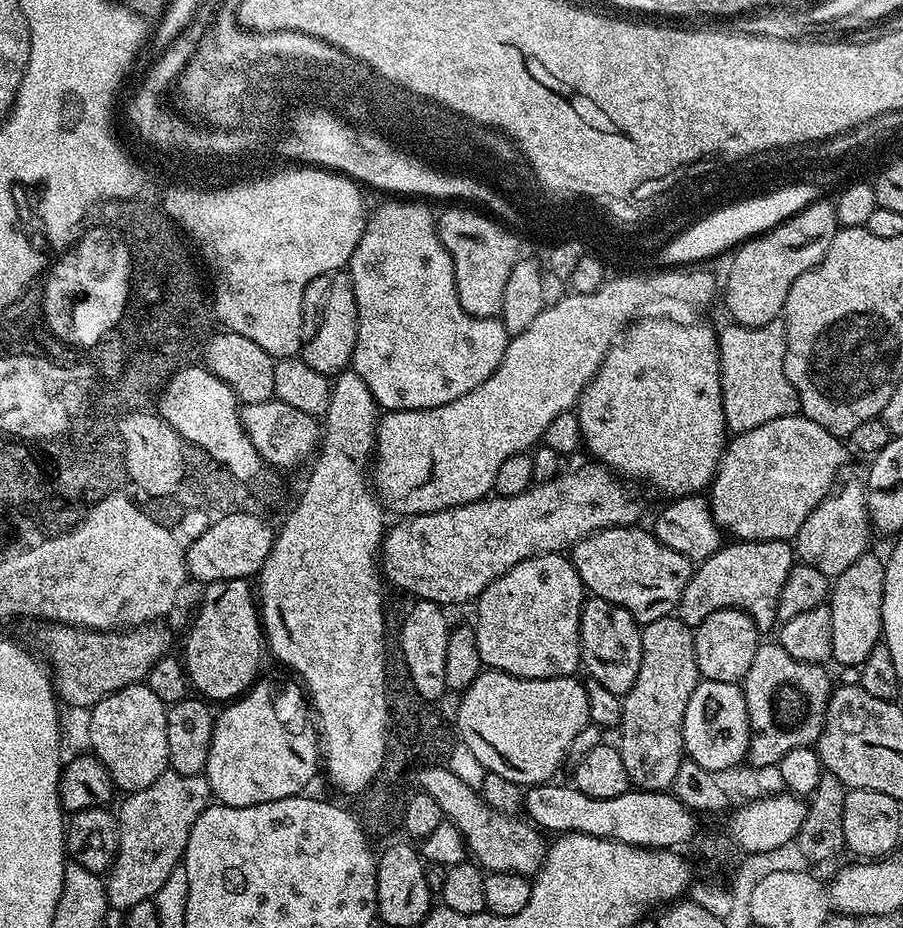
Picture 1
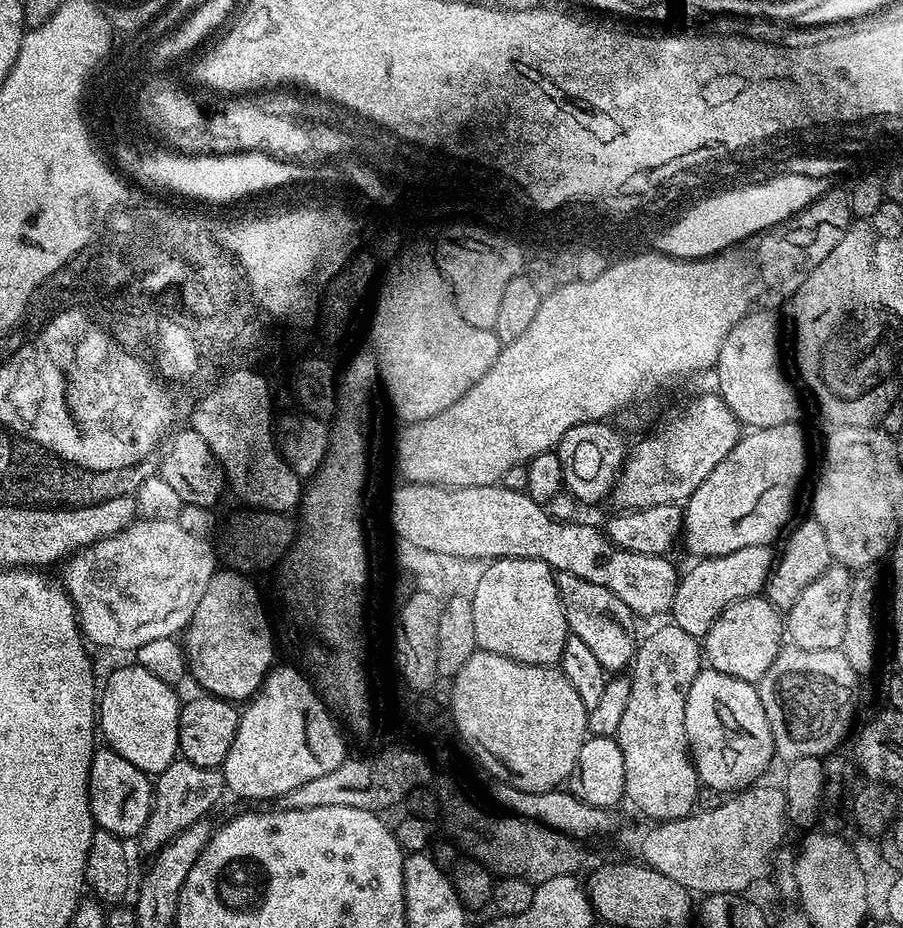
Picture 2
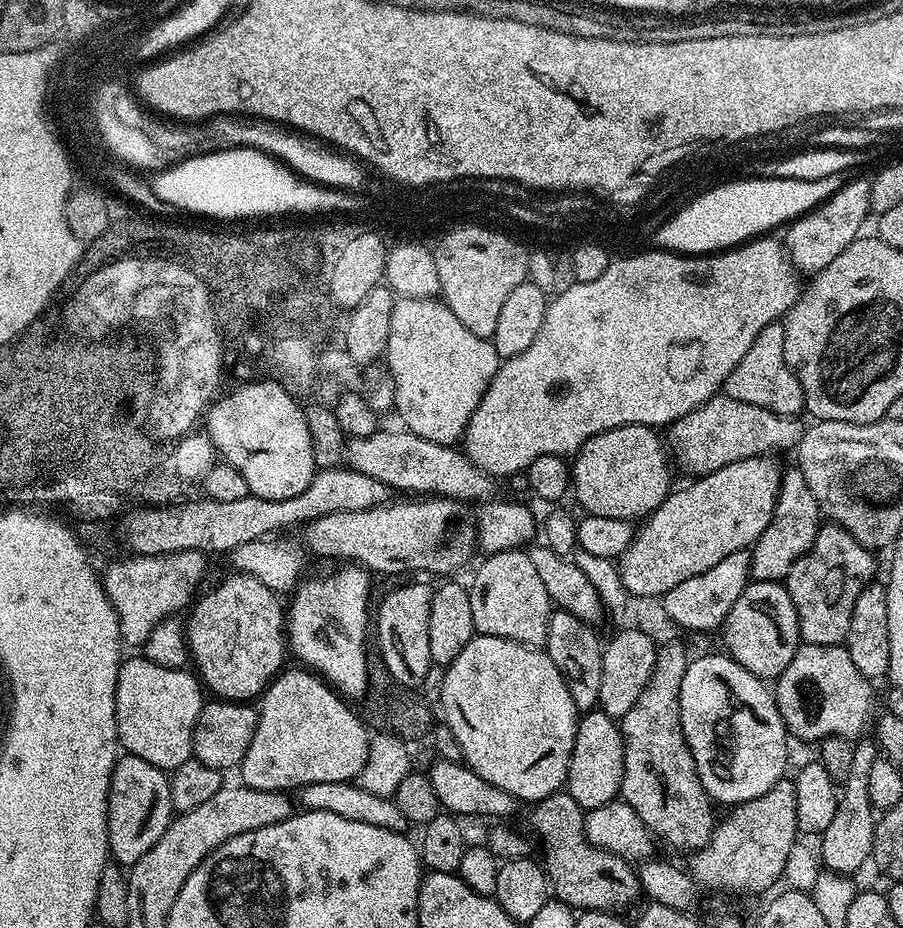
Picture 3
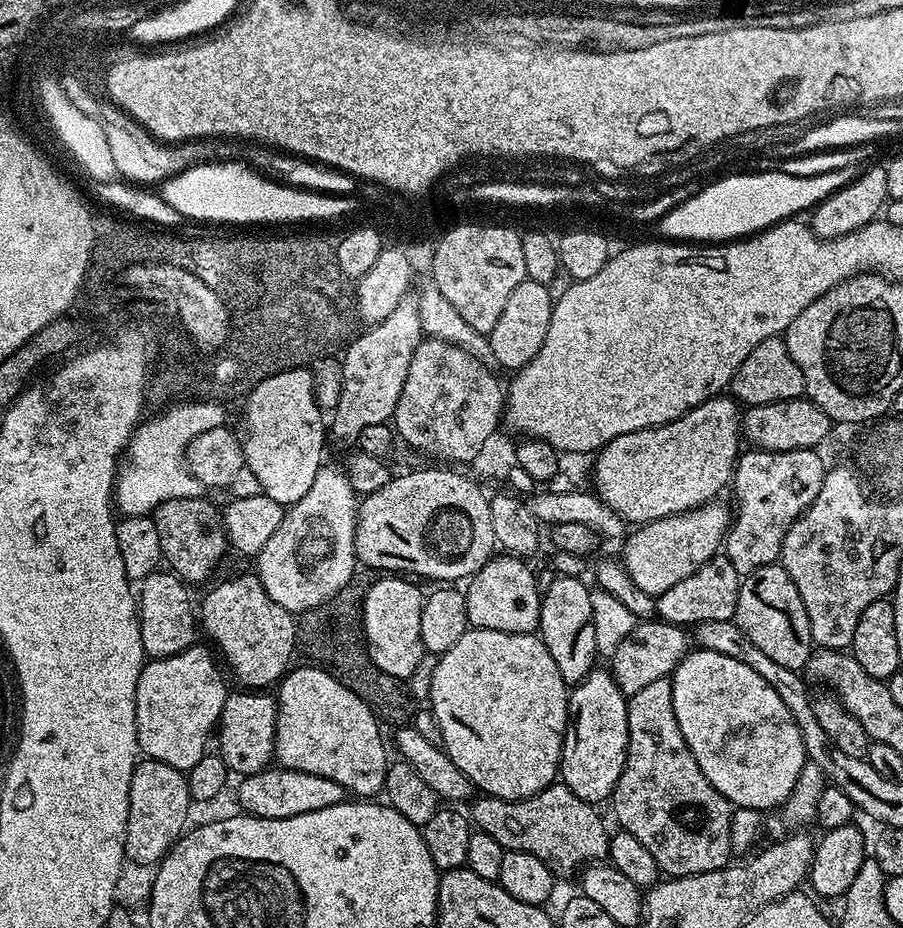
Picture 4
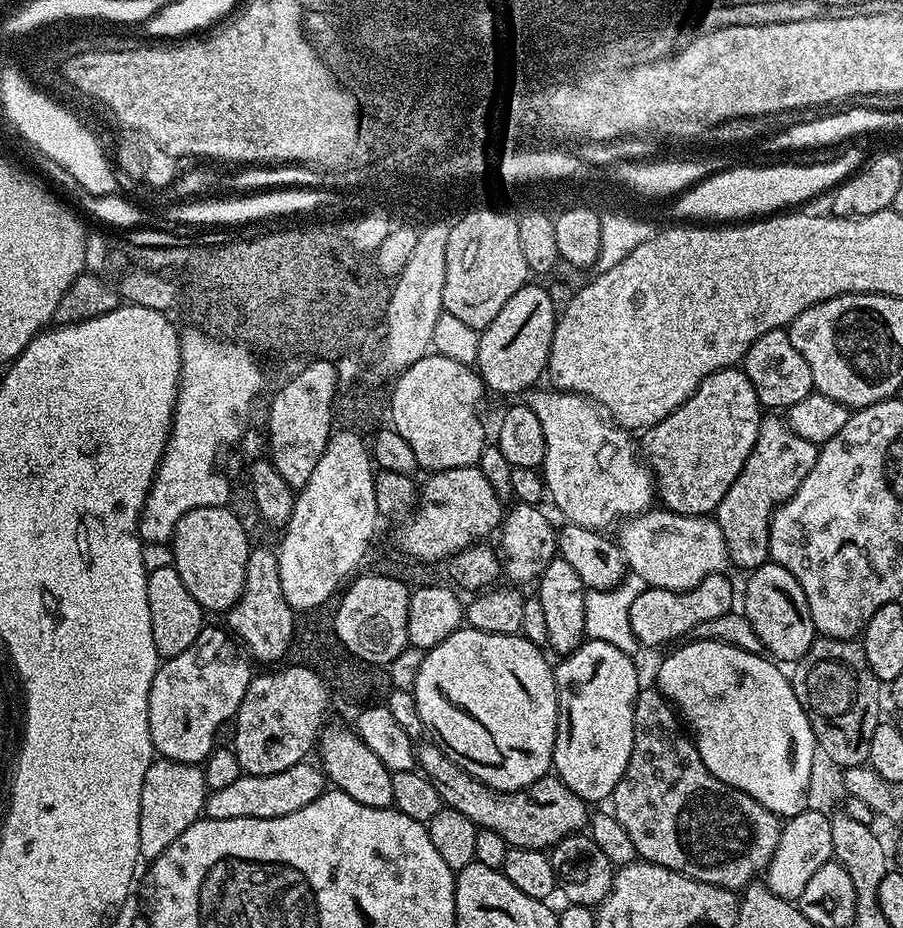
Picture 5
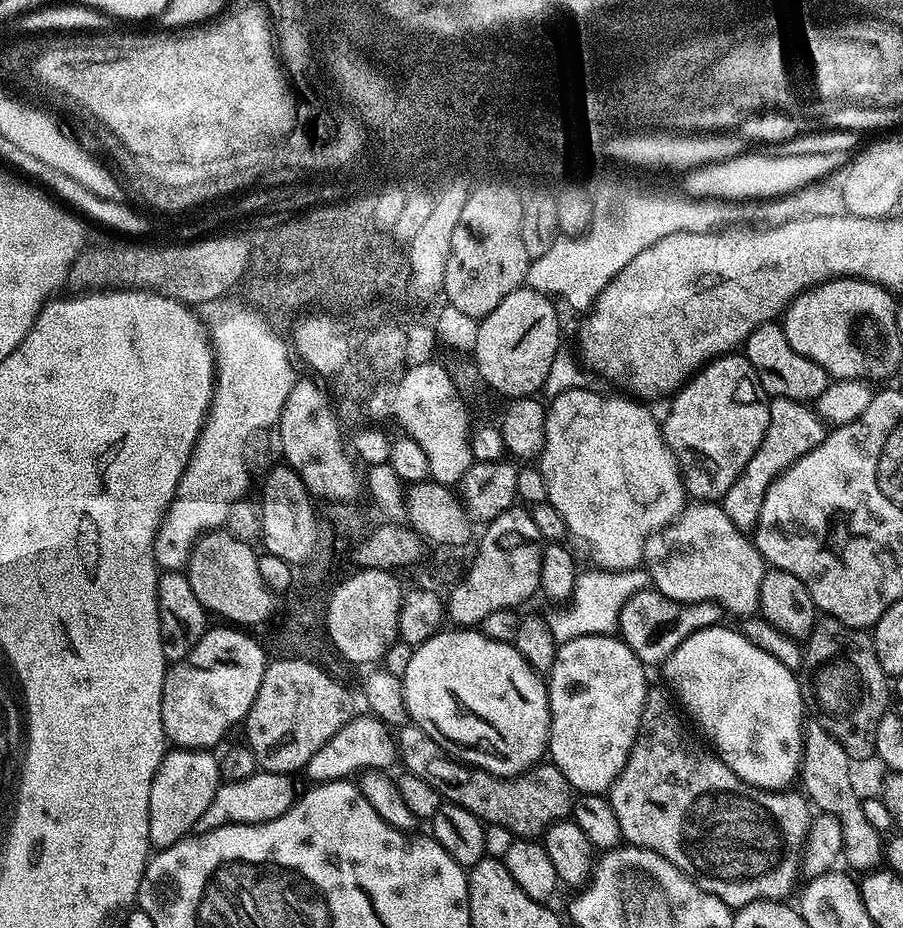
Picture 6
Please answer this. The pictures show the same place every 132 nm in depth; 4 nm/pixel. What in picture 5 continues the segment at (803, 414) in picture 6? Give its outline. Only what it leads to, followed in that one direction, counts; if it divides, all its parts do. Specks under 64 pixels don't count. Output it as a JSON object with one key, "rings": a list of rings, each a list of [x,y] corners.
{"rings":[[[768,414],[761,419],[754,450],[750,450],[746,466],[742,466],[738,478],[734,478],[734,486],[726,490],[726,498],[718,502],[714,513],[722,530],[722,538],[726,538],[728,559],[733,565],[751,570],[769,563],[768,543],[772,515],[795,494],[798,486],[802,486],[806,474],[814,470],[814,462],[819,453],[817,444],[806,442],[806,438],[798,438],[798,434],[790,430],[783,415]]]}

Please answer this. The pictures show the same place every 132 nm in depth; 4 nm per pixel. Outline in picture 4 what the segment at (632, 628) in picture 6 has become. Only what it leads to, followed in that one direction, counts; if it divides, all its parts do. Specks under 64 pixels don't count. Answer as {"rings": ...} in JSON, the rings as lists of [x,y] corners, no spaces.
{"rings":[[[723,554],[712,556],[708,562],[690,575],[675,583],[670,590],[655,597],[656,615],[670,624],[695,626],[706,622],[732,620],[738,606],[738,594],[742,577]]]}

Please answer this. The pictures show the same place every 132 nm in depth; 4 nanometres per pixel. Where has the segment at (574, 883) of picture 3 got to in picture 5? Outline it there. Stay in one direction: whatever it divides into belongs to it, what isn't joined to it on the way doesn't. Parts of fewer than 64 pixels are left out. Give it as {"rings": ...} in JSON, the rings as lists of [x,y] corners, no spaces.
{"rings":[[[421,743],[417,747],[416,763],[419,771],[430,778],[430,782],[434,782],[434,790],[438,790],[445,805],[458,810],[458,814],[466,814],[466,818],[470,818],[470,822],[474,822],[477,828],[502,834],[504,841],[511,847],[550,850],[562,838],[577,835],[587,825],[590,819],[589,805],[578,798],[570,786],[561,782],[559,776],[549,774],[529,788],[503,792],[486,786],[486,782],[474,778],[474,774],[462,770],[462,766],[458,766],[446,755],[439,743],[431,743]]]}

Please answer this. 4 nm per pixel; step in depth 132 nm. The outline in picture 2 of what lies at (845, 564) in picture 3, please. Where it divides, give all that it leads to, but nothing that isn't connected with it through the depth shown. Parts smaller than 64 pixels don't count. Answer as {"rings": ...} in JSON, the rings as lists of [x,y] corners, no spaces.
{"rings":[[[830,566],[825,572],[818,574],[814,582],[808,586],[794,601],[794,606],[786,609],[786,615],[783,617],[784,631],[787,639],[794,646],[802,650],[834,650],[842,649],[842,638],[846,634],[846,602],[850,598],[850,586],[852,585],[852,576],[849,569],[843,566]]]}

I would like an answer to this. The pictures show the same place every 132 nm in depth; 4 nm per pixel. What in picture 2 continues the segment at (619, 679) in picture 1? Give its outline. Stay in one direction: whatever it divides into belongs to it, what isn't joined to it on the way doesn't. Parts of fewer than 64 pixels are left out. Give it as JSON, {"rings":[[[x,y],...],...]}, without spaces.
{"rings":[[[556,572],[556,585],[562,598],[569,633],[586,642],[586,646],[598,657],[598,662],[602,662],[605,672],[623,673],[631,665],[638,647],[638,636],[632,633],[634,613],[628,609],[626,602],[622,602],[618,594],[610,594],[606,586],[586,582],[586,578],[578,578],[578,574]]]}

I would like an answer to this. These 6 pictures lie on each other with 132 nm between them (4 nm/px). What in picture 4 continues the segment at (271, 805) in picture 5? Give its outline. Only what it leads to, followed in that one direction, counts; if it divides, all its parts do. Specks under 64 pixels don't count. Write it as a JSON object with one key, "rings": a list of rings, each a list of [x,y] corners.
{"rings":[[[269,766],[263,772],[243,777],[236,796],[245,813],[271,820],[294,818],[298,814],[310,814],[314,810],[326,810],[326,806],[345,803],[344,787],[330,778],[318,774],[306,774],[302,770],[290,770],[279,766]]]}

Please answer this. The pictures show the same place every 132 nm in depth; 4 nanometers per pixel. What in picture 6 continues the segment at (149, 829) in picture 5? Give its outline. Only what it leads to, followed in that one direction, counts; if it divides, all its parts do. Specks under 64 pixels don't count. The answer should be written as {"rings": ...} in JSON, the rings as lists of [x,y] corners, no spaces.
{"rings":[[[173,747],[165,751],[162,762],[154,774],[154,782],[150,782],[150,834],[148,843],[153,849],[169,848],[174,842],[184,839],[195,829],[198,818],[202,818],[206,806],[214,802],[214,794],[220,789],[222,777],[220,775],[220,761],[211,751],[203,748],[178,748]]]}

